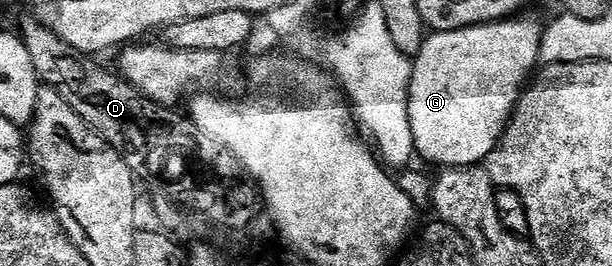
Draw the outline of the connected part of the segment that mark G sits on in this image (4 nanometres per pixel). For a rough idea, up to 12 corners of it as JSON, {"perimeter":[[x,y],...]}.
{"perimeter":[[544,25],[432,31],[409,126],[440,169],[499,145]]}

